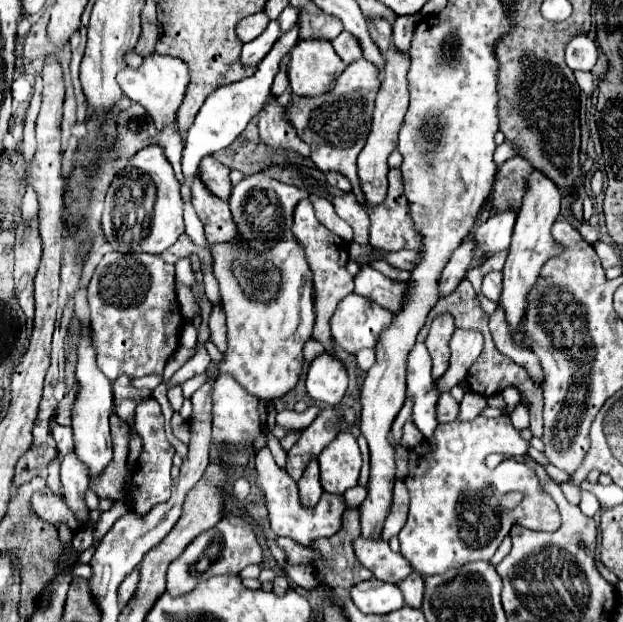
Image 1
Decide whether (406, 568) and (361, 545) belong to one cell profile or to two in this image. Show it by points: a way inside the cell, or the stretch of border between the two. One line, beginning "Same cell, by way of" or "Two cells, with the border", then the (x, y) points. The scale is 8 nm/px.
Same cell, by way of (389, 564), (373, 558)

